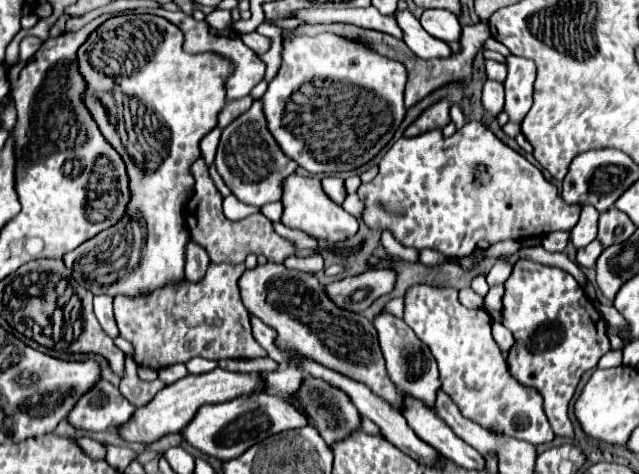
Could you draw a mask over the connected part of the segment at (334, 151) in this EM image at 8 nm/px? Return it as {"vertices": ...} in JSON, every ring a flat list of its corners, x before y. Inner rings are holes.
{"vertices":[[321,33,315,37,303,35,283,43,281,71,273,83,269,83,269,89,261,101,269,121,269,131,287,157,297,161,309,173,353,171,373,159,387,145,395,133,395,127,405,117,405,81,407,69,399,61,385,59,357,41,349,41,333,33]]}

